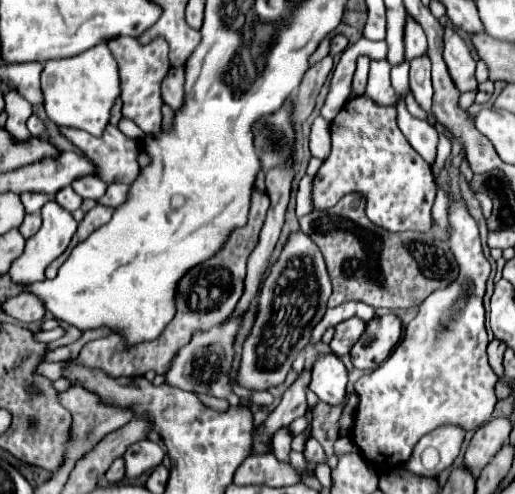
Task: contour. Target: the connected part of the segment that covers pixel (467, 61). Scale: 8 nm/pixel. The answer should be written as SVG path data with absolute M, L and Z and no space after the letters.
M451 28L445 30L445 54L443 56L445 56L445 64L451 72L451 78L457 90L459 92L477 90L473 52Z

